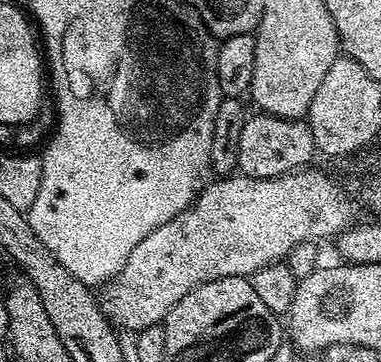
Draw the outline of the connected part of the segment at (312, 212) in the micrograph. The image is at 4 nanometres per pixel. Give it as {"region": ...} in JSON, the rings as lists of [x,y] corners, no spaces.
{"region":[[[303,168],[295,170],[289,176],[280,178],[248,178],[245,176],[222,176],[217,180],[211,181],[209,185],[203,189],[198,195],[196,201],[187,206],[185,210],[181,210],[177,218],[168,220],[160,228],[156,228],[152,234],[144,236],[144,240],[140,240],[140,244],[136,246],[130,253],[130,259],[122,265],[119,274],[114,275],[113,279],[105,283],[103,294],[100,294],[100,305],[106,318],[119,331],[130,330],[129,332],[137,332],[161,323],[165,315],[170,313],[170,307],[178,303],[178,300],[185,296],[187,290],[195,290],[197,286],[203,282],[215,282],[227,276],[249,276],[255,274],[260,266],[267,266],[269,262],[282,260],[287,257],[290,249],[296,246],[300,241],[308,241],[310,239],[321,239],[321,234],[337,235],[340,228],[347,225],[346,218],[342,215],[342,198],[338,195],[338,190],[334,187],[334,182],[330,178],[322,178],[321,174],[311,168]]]}

